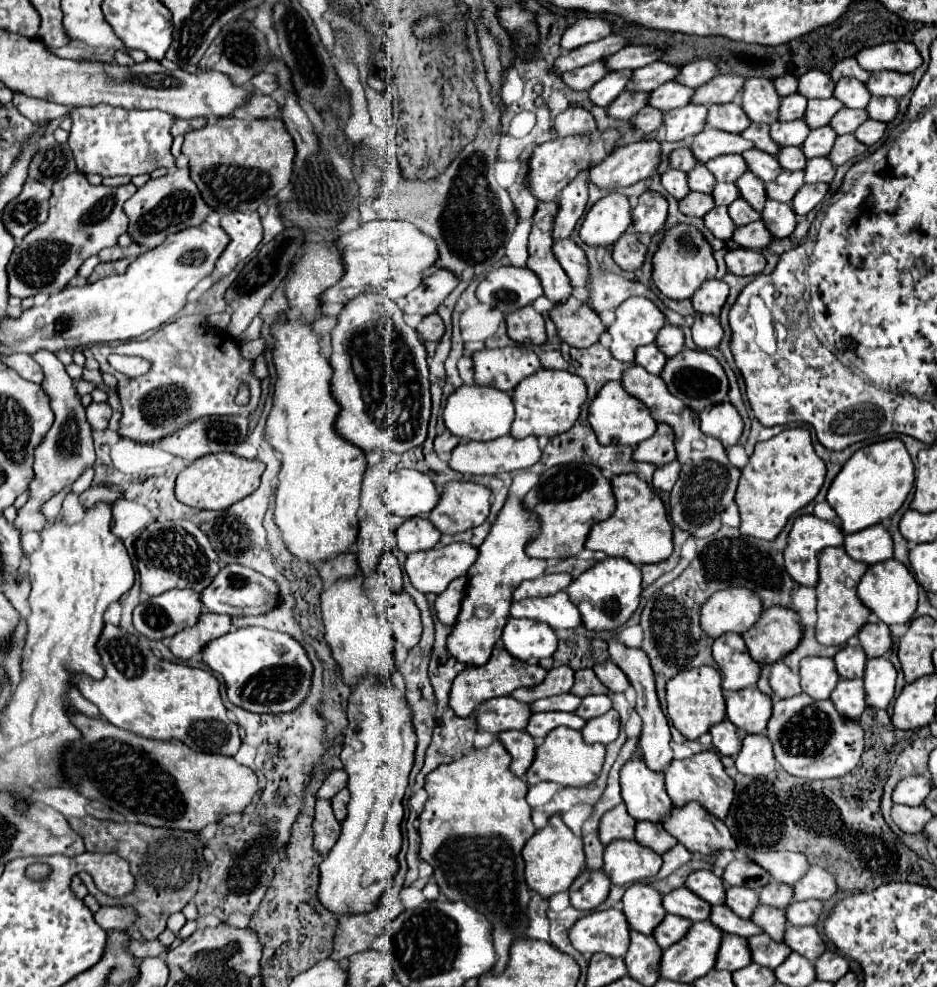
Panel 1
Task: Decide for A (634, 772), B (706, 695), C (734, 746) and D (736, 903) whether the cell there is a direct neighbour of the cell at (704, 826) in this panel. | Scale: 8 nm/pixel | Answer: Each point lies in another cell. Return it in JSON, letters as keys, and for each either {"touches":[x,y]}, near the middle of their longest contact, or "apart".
{"A":{"touches":[669,815]},"B":"apart","C":"apart","D":"apart"}

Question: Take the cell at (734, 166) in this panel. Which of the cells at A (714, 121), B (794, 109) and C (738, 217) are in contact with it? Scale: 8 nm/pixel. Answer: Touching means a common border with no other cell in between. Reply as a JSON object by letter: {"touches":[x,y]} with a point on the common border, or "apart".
{"A":"apart","B":"apart","C":"apart"}

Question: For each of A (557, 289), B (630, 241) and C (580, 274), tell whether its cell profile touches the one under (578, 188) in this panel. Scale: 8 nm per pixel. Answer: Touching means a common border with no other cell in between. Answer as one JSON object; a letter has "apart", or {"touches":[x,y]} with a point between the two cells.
{"A":{"touches":[554,220]},"B":"apart","C":{"touches":[562,239]}}

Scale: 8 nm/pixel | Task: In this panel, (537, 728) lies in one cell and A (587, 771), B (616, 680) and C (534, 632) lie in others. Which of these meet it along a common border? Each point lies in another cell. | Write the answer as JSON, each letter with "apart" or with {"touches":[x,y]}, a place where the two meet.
{"A":{"touches":[565,726]},"B":"apart","C":"apart"}

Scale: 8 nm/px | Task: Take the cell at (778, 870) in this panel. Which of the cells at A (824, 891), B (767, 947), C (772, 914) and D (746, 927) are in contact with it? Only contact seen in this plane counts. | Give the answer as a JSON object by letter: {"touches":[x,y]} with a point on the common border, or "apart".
{"A":{"touches":[802,876]},"B":"apart","C":"apart","D":"apart"}

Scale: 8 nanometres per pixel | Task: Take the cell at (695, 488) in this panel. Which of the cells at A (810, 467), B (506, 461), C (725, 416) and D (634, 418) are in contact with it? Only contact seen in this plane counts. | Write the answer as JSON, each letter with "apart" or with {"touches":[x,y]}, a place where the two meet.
{"A":{"touches":[739,478]},"B":"apart","C":{"touches":[709,435]},"D":{"touches":[640,401]}}

